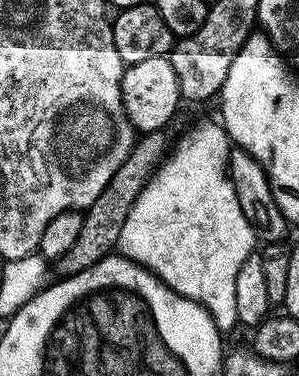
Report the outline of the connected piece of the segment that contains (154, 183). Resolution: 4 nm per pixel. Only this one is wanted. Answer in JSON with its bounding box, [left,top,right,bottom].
[118,119,258,333]

